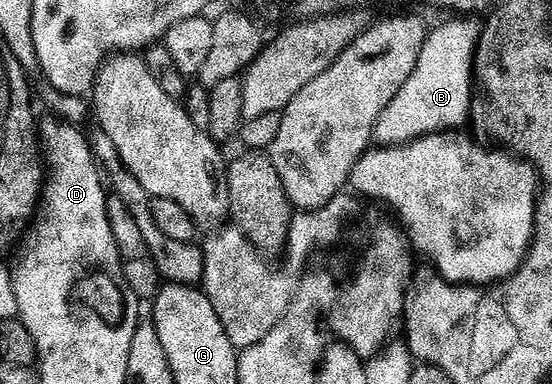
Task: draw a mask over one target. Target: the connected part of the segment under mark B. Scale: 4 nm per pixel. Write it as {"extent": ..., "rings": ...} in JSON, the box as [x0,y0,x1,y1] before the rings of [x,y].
{"extent":[373,18,479,147],"rings":[[[452,18],[426,35],[417,68],[388,104],[375,126],[373,139],[383,147],[409,144],[432,133],[453,131],[469,121],[472,112],[474,56],[478,48],[479,25],[469,19]]]}

